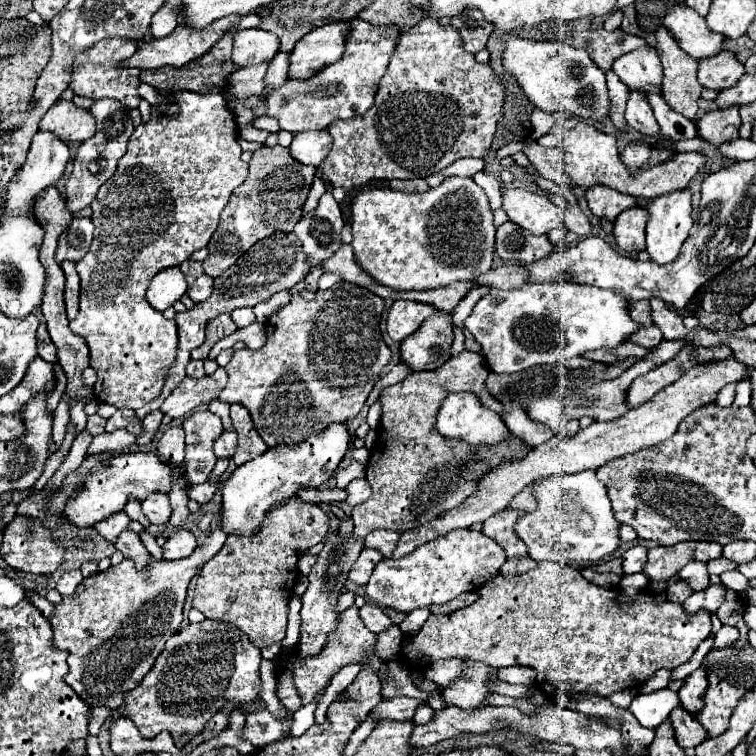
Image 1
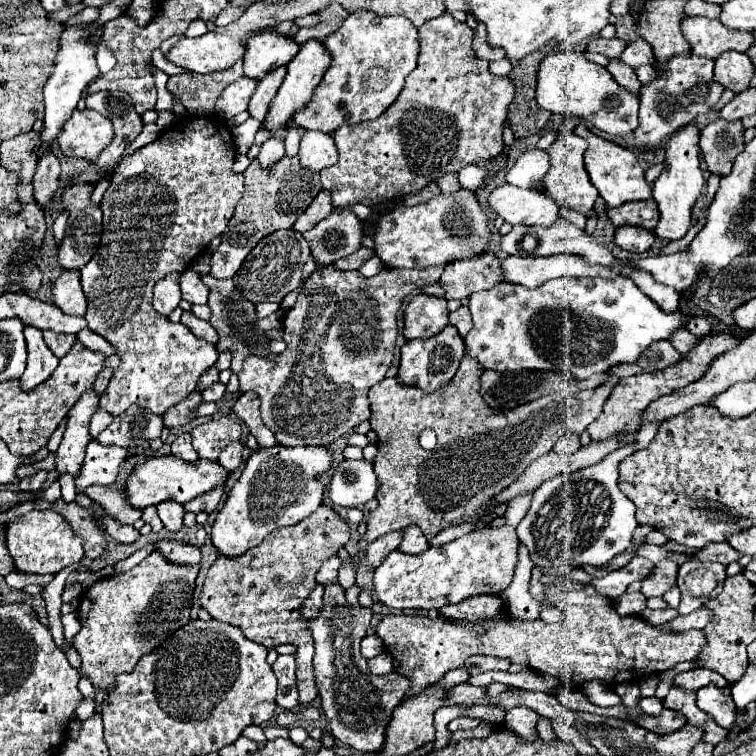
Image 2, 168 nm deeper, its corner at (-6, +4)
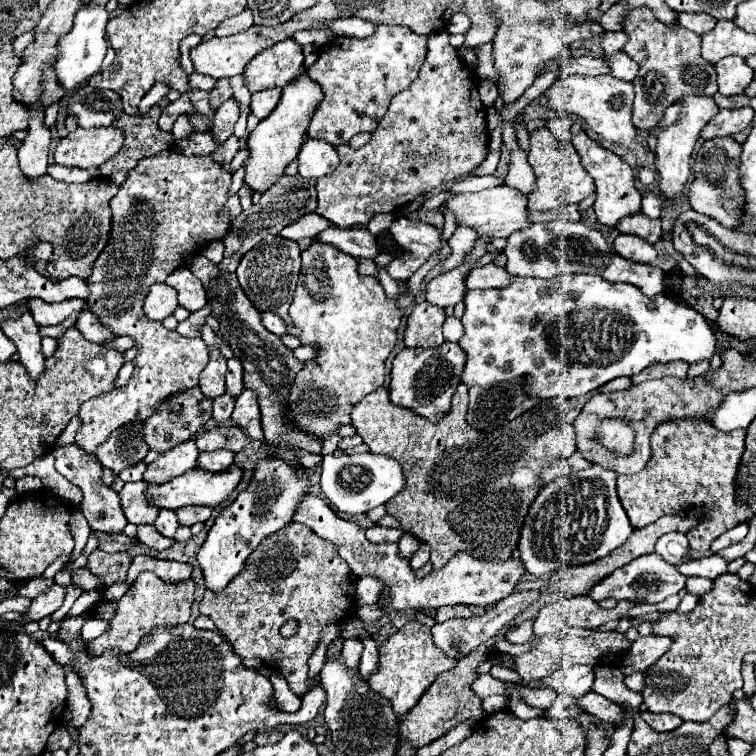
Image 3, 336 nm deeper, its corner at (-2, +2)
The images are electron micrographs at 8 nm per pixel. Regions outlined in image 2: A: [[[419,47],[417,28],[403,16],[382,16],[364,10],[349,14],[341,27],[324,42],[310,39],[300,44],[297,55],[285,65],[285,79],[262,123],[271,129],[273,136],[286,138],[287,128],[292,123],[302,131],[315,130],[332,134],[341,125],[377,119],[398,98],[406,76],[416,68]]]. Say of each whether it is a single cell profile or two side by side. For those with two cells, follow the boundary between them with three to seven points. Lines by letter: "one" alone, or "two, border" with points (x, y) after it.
A: two, border (322, 41), (331, 55), (331, 61), (311, 97), (293, 113), (292, 122)

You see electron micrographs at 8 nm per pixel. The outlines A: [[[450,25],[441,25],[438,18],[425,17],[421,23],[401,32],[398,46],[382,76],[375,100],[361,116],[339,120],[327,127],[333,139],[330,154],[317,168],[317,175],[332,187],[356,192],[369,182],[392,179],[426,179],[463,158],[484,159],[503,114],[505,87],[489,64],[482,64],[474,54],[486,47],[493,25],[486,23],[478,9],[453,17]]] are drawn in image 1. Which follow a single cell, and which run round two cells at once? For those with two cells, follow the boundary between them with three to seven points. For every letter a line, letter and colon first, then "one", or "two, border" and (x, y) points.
A: two, border (451, 24), (461, 37), (464, 48), (473, 54)

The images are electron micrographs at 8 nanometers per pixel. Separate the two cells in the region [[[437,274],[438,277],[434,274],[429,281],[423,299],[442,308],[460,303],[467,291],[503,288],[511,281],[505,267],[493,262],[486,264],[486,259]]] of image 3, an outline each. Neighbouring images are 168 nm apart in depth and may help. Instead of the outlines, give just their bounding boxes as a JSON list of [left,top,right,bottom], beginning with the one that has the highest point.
[[423,259,486,307],[464,262,511,291]]

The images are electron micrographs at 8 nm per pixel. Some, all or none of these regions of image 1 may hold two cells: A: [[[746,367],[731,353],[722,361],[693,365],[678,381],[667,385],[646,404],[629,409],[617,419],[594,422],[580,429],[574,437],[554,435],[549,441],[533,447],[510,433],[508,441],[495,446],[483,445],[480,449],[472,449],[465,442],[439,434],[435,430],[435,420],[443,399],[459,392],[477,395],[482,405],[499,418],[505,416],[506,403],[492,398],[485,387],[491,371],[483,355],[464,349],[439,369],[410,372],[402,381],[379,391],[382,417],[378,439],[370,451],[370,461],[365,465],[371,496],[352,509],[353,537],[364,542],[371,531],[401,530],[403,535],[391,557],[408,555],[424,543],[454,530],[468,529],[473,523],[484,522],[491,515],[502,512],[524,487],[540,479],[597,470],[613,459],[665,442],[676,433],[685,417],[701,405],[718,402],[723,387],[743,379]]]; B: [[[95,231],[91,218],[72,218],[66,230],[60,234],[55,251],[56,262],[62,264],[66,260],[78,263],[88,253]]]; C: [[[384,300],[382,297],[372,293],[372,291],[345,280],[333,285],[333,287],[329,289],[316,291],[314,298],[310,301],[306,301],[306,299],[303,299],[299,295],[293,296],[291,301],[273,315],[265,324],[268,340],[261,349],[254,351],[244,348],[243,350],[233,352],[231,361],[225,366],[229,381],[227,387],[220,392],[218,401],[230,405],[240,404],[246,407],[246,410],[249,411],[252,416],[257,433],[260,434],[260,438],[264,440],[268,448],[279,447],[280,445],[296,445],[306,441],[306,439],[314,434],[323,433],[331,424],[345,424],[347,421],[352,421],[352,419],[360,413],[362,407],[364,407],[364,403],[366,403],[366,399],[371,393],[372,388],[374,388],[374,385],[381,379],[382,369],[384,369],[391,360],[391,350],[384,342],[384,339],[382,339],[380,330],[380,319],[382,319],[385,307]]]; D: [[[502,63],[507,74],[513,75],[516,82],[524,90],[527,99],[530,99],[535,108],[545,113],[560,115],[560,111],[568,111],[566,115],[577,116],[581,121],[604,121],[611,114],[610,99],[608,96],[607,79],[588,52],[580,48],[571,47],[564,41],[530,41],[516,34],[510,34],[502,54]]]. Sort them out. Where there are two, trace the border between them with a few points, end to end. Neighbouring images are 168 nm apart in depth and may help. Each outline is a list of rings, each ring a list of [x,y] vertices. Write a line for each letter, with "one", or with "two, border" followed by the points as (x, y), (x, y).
A: two, border (533, 447), (524, 458), (494, 468), (457, 506), (449, 508), (426, 523), (403, 531)
B: one
C: one
D: one

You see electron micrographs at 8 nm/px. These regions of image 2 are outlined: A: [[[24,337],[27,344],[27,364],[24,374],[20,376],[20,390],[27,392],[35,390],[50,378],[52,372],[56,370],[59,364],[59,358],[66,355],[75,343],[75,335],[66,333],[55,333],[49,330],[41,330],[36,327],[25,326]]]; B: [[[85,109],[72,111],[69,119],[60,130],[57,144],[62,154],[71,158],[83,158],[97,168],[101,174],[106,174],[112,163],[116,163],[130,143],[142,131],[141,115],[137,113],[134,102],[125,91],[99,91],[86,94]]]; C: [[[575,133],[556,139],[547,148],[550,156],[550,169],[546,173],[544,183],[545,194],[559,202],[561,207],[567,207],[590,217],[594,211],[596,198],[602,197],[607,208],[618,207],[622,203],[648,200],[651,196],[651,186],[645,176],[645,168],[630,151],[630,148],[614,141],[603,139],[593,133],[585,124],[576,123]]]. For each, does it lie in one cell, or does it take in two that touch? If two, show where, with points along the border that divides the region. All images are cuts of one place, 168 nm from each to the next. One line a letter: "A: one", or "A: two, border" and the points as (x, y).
A: two, border (43, 330), (43, 341), (59, 357)
B: two, border (85, 108), (92, 108), (107, 118), (113, 131), (110, 144), (90, 162)
C: two, border (575, 133), (586, 143), (582, 156), (584, 168), (589, 181), (597, 189), (599, 195)

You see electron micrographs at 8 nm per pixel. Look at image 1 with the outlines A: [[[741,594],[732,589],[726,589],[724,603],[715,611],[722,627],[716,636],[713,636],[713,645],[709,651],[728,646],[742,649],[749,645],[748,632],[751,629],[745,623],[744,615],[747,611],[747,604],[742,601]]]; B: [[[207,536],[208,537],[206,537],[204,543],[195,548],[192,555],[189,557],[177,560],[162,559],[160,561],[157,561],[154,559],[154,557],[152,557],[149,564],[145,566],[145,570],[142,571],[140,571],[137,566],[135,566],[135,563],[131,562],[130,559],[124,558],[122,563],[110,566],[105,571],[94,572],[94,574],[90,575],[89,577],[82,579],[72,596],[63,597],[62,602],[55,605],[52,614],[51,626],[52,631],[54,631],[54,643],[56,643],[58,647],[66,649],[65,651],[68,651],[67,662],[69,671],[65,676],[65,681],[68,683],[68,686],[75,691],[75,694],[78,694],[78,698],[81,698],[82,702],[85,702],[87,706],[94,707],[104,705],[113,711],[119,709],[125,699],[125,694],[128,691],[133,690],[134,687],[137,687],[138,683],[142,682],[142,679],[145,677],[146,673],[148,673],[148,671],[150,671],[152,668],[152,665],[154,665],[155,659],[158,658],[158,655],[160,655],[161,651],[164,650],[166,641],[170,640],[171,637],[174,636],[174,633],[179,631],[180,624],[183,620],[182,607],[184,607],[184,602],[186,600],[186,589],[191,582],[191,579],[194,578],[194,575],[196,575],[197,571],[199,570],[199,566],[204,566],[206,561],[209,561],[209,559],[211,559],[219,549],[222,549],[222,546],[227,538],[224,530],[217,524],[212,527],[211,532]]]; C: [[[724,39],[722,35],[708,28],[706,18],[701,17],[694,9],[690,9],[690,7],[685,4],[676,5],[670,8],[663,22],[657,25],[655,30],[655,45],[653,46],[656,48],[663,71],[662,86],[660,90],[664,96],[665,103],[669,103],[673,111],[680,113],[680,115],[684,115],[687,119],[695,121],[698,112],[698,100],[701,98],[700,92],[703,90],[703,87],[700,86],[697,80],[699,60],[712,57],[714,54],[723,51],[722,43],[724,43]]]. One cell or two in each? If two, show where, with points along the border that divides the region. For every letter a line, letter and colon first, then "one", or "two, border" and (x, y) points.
A: two, border (722, 626), (724, 624), (731, 625), (738, 632), (738, 637), (731, 645)
B: one
C: two, border (663, 22), (677, 44), (686, 53), (698, 60)

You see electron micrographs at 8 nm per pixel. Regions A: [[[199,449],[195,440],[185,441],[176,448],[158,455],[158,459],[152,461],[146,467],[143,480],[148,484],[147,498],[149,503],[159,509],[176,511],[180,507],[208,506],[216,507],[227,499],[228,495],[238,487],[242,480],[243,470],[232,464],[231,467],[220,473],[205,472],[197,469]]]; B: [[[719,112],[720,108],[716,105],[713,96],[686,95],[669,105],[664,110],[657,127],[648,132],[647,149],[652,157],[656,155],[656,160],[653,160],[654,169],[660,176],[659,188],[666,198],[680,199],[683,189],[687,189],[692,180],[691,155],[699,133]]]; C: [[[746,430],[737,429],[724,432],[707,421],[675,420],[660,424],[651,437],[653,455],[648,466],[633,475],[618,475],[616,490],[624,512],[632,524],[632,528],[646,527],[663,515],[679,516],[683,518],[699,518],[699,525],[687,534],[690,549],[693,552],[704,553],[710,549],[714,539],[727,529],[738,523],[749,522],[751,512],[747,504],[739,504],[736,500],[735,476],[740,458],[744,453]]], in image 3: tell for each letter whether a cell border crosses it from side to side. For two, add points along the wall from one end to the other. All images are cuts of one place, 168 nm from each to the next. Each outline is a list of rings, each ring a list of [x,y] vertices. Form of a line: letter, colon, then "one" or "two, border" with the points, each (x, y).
A: two, border (195, 468), (191, 468), (161, 484), (148, 484)
B: one
C: one

